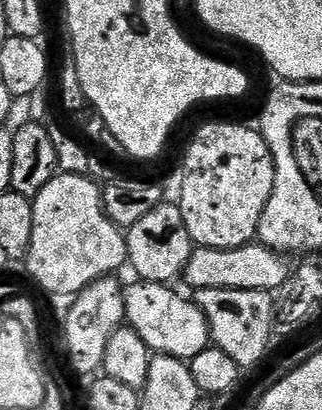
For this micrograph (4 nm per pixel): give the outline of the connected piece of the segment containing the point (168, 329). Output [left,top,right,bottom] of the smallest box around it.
[125,279,210,363]

